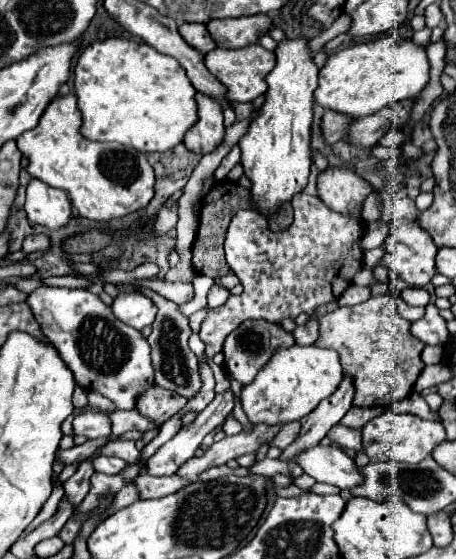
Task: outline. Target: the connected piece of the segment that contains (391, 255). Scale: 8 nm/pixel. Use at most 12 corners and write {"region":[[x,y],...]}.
{"region":[[393,221],[379,261],[413,287],[431,283],[437,245],[417,221]]}

